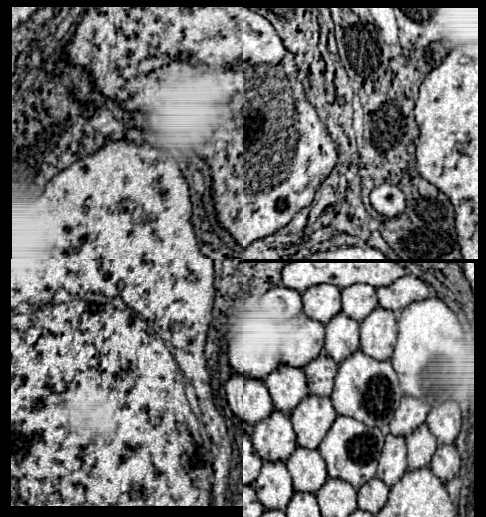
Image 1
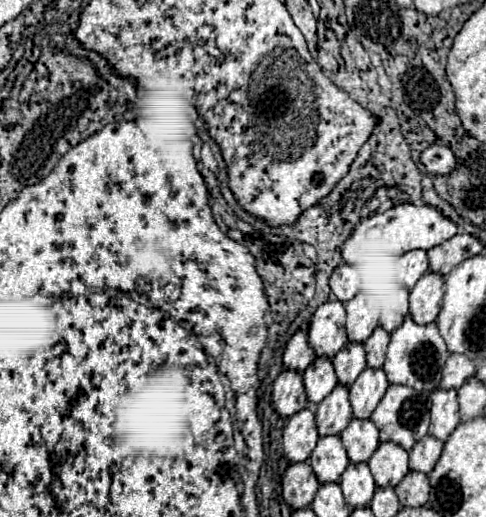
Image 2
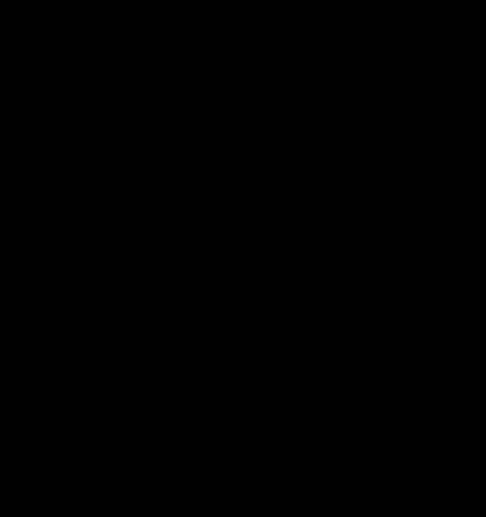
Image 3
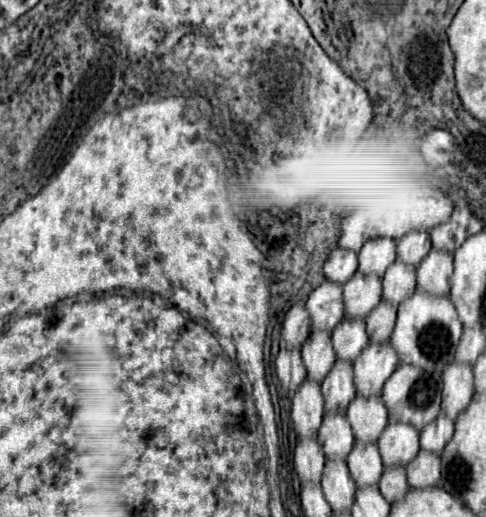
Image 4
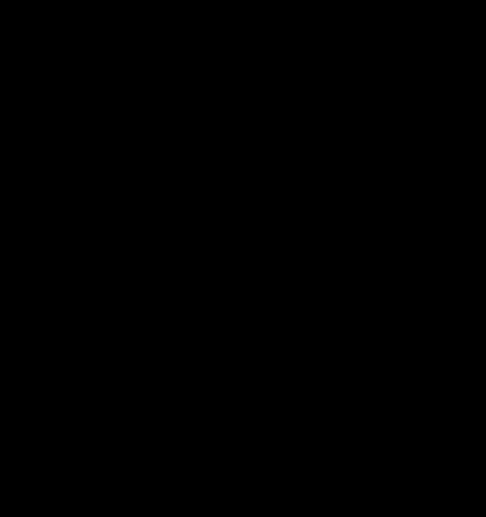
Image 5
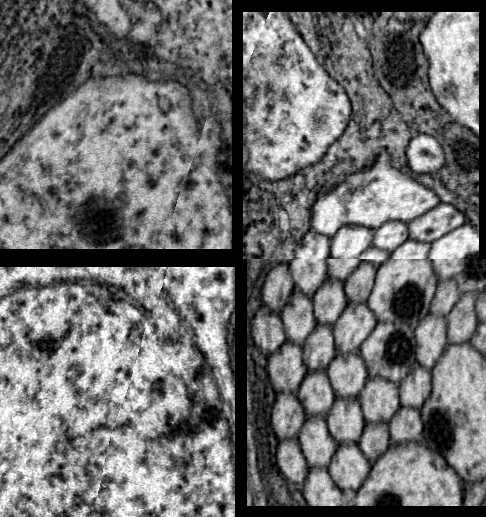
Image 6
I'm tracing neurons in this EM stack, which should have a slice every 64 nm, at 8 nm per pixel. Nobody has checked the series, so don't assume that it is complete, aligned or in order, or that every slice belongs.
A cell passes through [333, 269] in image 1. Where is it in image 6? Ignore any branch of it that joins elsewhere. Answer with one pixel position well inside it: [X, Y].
[378, 195]

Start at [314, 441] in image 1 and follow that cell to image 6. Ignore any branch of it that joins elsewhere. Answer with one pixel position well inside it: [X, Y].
[356, 324]

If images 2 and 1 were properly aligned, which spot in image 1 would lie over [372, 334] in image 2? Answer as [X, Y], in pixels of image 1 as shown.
[316, 354]

